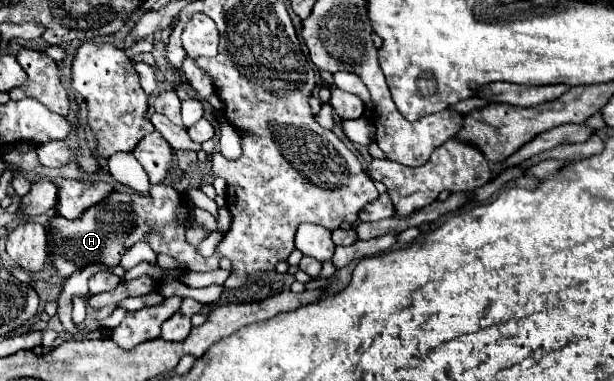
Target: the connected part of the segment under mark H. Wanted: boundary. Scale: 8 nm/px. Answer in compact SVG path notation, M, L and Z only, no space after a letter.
M158 183L158 185L150 185L148 195L142 195L142 193L110 193L104 201L100 201L98 205L92 205L90 209L86 209L82 213L82 217L78 217L78 219L66 219L62 215L54 215L54 217L50 217L50 225L48 225L48 229L52 231L52 245L50 245L48 261L56 269L56 277L68 279L72 273L84 269L86 265L98 263L102 267L116 267L120 263L122 255L134 243L146 241L154 249L156 255L158 253L170 255L176 261L180 261L182 265L186 265L188 271L218 269L218 263L222 259L220 253L214 253L212 257L202 257L198 253L198 249L186 241L186 225L178 221L178 213L176 213L180 205L182 205L182 193L176 191L174 187L166 185L166 183Z

